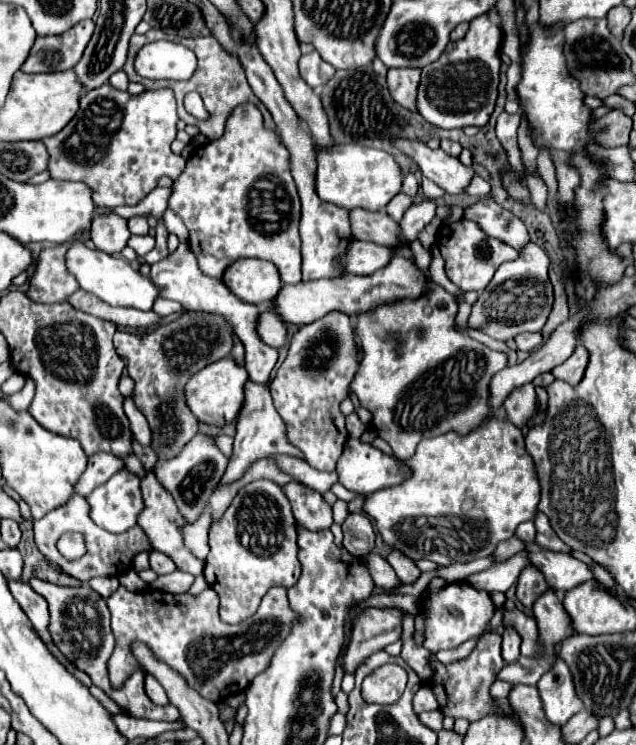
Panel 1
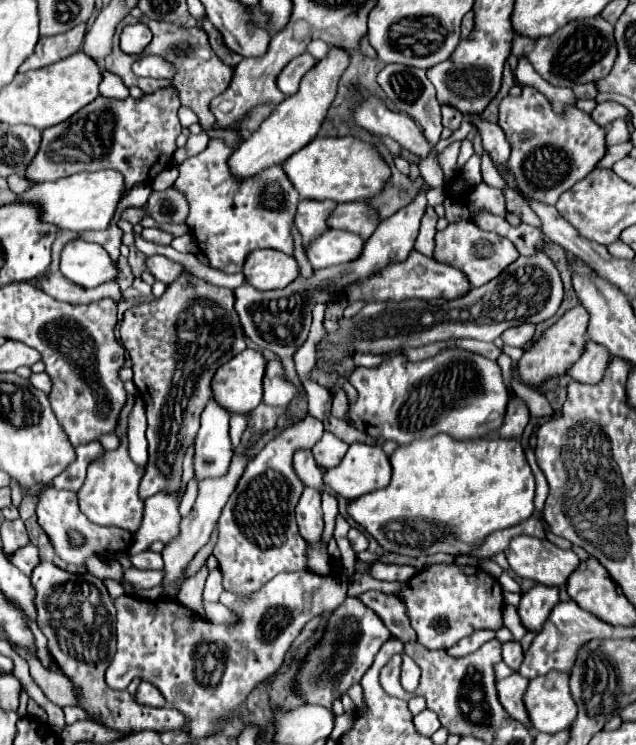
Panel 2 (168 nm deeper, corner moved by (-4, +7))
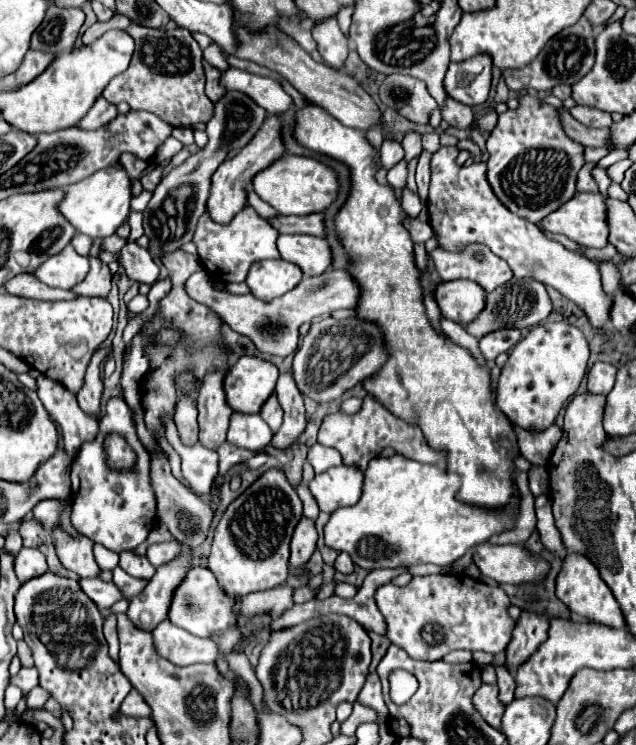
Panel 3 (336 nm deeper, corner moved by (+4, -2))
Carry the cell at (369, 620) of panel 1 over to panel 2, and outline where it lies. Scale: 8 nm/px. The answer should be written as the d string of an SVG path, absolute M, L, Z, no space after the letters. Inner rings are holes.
M348 597L332 613L322 643L310 651L306 665L298 675L298 689L302 691L302 699L306 699L308 703L330 707L336 697L344 695L352 683L358 683L362 679L366 669L372 665L374 655L388 639L390 631L384 621L360 599Z

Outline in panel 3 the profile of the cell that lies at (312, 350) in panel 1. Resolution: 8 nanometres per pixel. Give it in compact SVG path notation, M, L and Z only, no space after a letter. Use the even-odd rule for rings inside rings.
M314 444L310 450L308 450L308 462L312 464L314 472L320 474L332 466L340 466L342 464L342 456L332 450L332 448L326 448L326 446L320 446L320 444Z

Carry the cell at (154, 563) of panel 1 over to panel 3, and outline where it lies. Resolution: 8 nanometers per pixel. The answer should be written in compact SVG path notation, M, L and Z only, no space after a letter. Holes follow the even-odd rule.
M116 568L116 570L114 570L112 582L116 584L116 588L120 588L120 592L122 592L122 596L124 596L126 600L134 598L134 596L146 586L146 580L132 578L132 576L128 576L126 572L122 572L122 568Z

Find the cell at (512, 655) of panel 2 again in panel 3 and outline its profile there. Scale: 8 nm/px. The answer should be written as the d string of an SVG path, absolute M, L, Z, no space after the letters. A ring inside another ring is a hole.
M496 666L496 674L498 674L498 688L500 688L500 702L504 706L508 706L514 700L514 676L506 670L506 666Z

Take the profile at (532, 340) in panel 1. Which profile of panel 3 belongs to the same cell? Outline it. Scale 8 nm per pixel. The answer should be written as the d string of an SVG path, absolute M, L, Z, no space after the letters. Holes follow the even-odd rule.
M504 328L500 332L490 332L478 340L478 348L486 360L494 360L500 352L510 352L520 340L520 330Z

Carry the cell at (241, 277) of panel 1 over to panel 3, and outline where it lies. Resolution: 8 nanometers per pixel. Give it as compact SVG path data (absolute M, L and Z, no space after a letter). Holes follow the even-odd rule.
M260 260L252 264L246 284L260 300L274 300L276 296L296 288L300 280L302 272L296 264L286 260Z

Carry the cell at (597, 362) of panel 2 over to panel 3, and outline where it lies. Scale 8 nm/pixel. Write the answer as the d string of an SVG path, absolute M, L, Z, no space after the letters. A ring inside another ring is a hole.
M596 362L588 372L588 390L592 394L608 394L616 380L616 368L606 362Z

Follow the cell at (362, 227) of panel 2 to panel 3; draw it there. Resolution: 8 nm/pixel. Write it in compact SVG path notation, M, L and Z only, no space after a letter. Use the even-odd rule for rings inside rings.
M308 214L308 216L274 216L268 222L280 234L310 234L324 238L322 214Z

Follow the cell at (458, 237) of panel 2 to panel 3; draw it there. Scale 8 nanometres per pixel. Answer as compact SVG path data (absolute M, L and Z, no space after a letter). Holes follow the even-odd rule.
M480 244L454 254L436 248L432 252L432 260L444 282L468 278L478 282L486 292L492 292L496 286L502 286L512 278L512 270L508 268L508 264Z

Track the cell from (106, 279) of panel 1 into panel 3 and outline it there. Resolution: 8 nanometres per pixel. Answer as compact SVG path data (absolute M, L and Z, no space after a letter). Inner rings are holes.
M70 244L56 256L48 258L44 264L40 264L40 270L34 274L38 276L40 282L52 286L52 288L62 288L70 290L76 284L80 284L90 270L88 258L80 256Z

